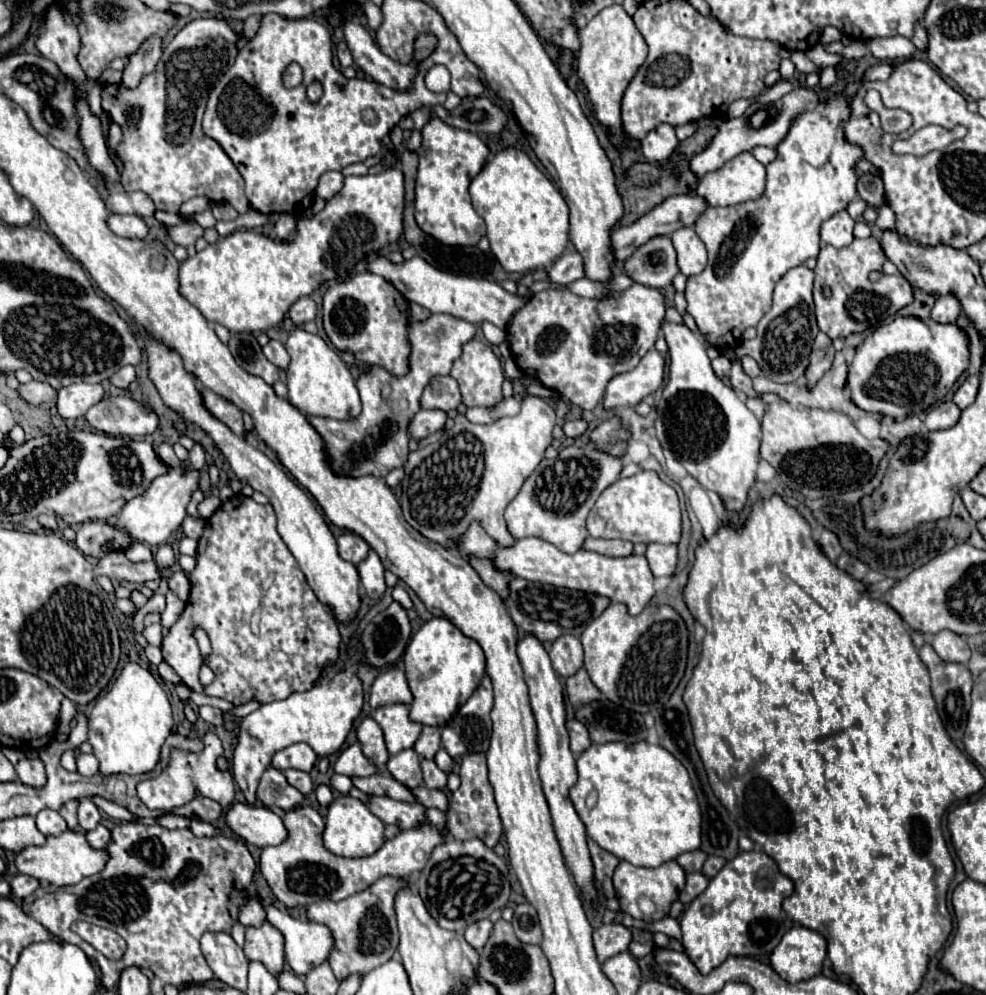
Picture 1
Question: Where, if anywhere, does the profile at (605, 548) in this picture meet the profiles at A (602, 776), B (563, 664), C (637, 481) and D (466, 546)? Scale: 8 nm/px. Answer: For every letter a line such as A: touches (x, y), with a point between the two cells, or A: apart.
A: apart
B: apart
C: touches (611, 538)
D: touches (604, 554)

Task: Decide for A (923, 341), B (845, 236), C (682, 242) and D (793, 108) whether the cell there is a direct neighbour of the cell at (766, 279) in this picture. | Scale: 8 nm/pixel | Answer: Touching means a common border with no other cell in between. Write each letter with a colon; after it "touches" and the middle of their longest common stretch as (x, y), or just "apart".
A: apart
B: touches (826, 220)
C: touches (706, 252)
D: touches (793, 120)

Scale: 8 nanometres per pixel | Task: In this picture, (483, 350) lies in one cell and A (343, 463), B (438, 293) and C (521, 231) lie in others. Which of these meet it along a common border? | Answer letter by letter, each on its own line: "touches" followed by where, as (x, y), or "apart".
A: touches (460, 354)
B: apart
C: apart

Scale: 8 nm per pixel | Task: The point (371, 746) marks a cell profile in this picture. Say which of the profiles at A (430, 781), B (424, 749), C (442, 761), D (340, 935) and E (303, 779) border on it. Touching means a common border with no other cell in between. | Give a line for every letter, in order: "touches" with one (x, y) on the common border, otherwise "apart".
A: apart
B: apart
C: apart
D: apart
E: apart

